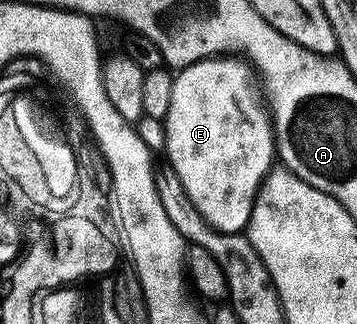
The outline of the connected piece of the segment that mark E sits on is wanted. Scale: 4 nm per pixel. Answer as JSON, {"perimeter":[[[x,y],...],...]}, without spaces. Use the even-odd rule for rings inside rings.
{"perimeter":[[[208,59],[178,70],[174,74],[173,99],[169,99],[169,111],[163,121],[166,164],[177,171],[177,179],[181,179],[181,187],[185,187],[193,207],[197,207],[197,211],[201,211],[201,215],[217,231],[236,235],[246,230],[255,194],[273,168],[271,157],[273,161],[276,156],[270,124],[254,125],[239,106],[239,93],[231,77],[243,77],[246,73],[249,73],[248,66],[239,59]]]}

